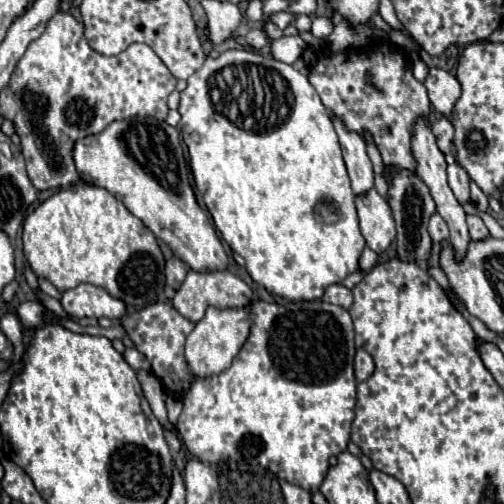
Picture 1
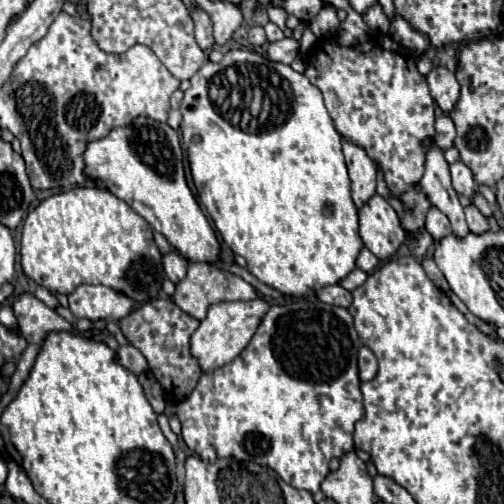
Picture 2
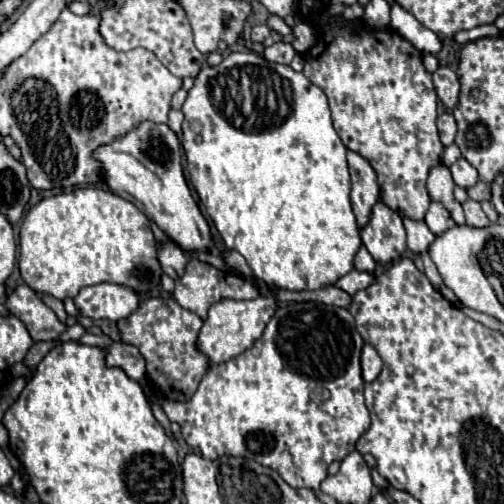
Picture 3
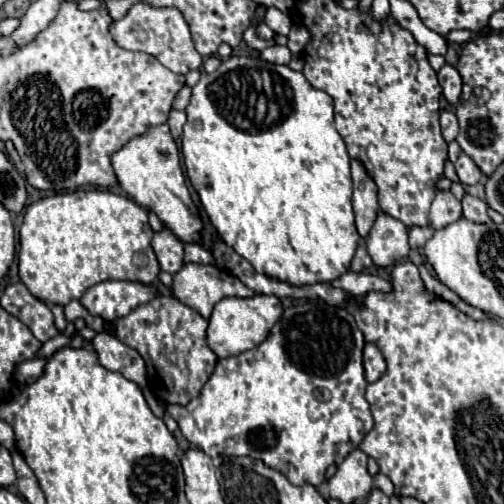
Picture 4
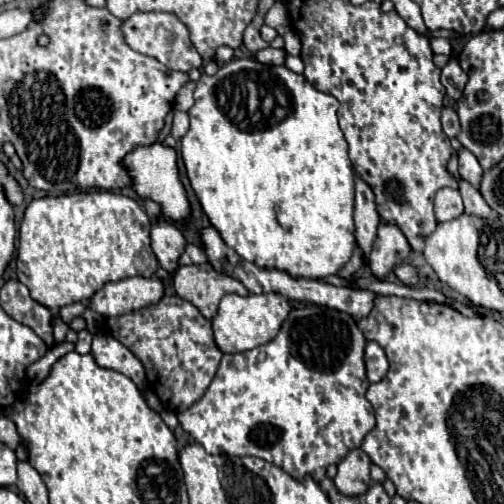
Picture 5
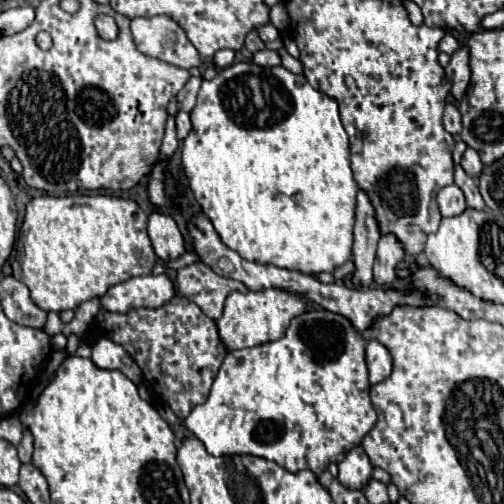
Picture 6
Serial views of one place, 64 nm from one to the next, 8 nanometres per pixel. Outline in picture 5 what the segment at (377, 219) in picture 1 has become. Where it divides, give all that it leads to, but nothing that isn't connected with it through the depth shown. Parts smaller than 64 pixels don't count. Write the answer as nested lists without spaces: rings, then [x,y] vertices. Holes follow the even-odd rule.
[[[380,222],[376,240],[370,252],[370,270],[374,276],[384,278],[396,264],[402,262],[402,258],[408,258],[412,252],[406,236],[396,228],[396,224],[384,224]]]

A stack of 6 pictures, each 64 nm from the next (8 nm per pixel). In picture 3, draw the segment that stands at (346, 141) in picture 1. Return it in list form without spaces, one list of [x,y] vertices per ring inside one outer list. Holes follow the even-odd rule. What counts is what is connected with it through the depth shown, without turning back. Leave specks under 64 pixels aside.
[[[348,150],[348,168],[352,176],[352,208],[358,226],[364,226],[370,216],[370,208],[380,198],[380,186],[376,182],[376,172],[370,162],[358,152]]]

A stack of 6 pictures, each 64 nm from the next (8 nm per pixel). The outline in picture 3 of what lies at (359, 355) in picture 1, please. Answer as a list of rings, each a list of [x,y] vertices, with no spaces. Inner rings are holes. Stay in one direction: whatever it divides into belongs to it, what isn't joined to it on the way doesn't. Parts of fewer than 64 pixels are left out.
[[[366,344],[362,348],[360,364],[362,364],[362,378],[364,378],[364,382],[372,382],[372,380],[378,378],[380,370],[382,370],[382,360],[380,360],[378,352],[370,344]]]

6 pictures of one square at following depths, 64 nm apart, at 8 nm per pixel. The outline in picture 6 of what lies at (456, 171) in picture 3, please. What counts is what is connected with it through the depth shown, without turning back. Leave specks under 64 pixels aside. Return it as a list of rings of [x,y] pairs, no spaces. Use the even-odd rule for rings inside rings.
[[[466,148],[466,152],[462,154],[460,166],[462,166],[464,172],[466,172],[468,176],[472,176],[472,178],[480,176],[480,172],[482,172],[482,168],[484,168],[482,162],[480,162],[480,158],[478,158],[478,152],[472,150],[472,148]]]

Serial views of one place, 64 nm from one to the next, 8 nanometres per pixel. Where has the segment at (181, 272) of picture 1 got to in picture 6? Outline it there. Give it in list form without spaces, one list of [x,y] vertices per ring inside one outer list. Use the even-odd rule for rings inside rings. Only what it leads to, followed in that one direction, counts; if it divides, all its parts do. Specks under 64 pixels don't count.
[[[152,212],[148,220],[148,236],[152,240],[152,248],[156,256],[164,262],[176,260],[184,254],[184,238],[176,226],[176,222],[160,212]]]

